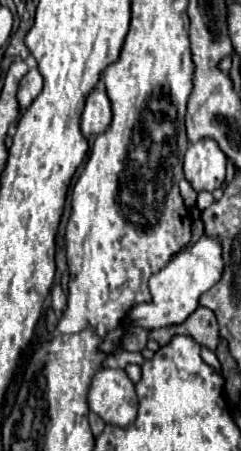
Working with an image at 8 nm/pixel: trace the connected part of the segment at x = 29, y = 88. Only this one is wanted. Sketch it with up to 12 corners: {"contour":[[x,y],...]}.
{"contour":[[37,69],[19,81],[17,101],[21,113],[31,105],[43,87]]}

